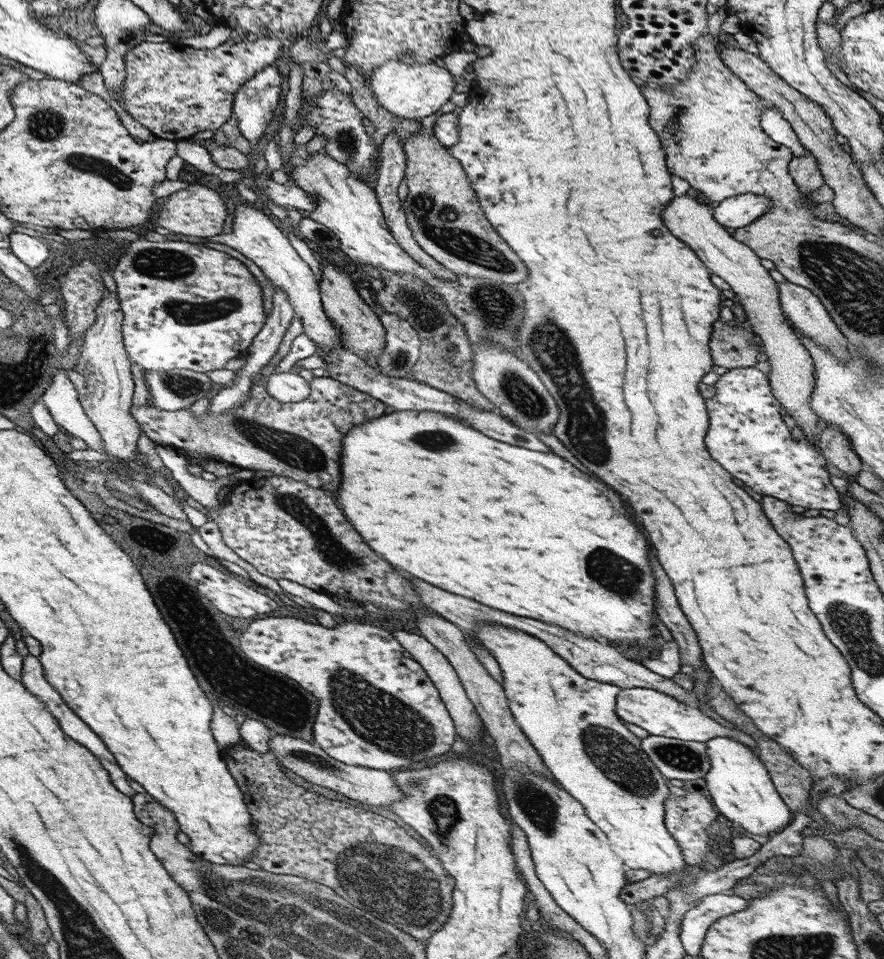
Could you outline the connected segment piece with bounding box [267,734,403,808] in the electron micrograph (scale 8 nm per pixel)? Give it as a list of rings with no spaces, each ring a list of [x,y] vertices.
[[[272,734],[267,746],[268,752],[273,752],[273,756],[285,768],[313,784],[334,790],[351,800],[357,800],[371,806],[388,806],[390,808],[393,801],[403,797],[403,792],[399,792],[399,788],[395,786],[393,778],[386,771],[339,762],[327,755],[325,751],[321,750],[313,742],[281,734]]]

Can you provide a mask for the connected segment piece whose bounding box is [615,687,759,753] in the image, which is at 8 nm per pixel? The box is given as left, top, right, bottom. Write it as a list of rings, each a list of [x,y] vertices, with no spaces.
[[[630,688],[621,689],[617,693],[615,702],[615,714],[624,720],[646,730],[649,735],[664,736],[665,738],[676,738],[677,740],[686,740],[693,742],[705,742],[707,739],[725,736],[745,744],[752,748],[754,753],[759,752],[757,743],[751,736],[735,728],[721,726],[705,713],[702,713],[697,707],[689,707],[668,695],[653,689]]]

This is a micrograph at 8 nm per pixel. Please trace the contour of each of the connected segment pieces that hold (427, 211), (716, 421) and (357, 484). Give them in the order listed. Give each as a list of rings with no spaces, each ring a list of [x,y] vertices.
[[[419,127],[411,137],[405,138],[402,144],[406,158],[404,170],[404,180],[408,193],[401,206],[405,215],[405,222],[411,231],[413,240],[417,246],[436,260],[447,270],[477,278],[489,278],[495,283],[499,281],[517,284],[527,280],[529,272],[527,266],[517,258],[515,251],[507,246],[507,243],[497,235],[495,229],[483,215],[483,209],[477,201],[477,193],[471,188],[463,167],[447,147],[442,145],[433,132],[425,132],[423,127]]]
[[[749,366],[728,369],[719,376],[713,391],[712,398],[704,400],[709,426],[703,440],[715,462],[745,487],[791,506],[819,511],[842,507],[838,490],[829,483],[826,460],[806,442],[807,438],[795,442],[779,415],[780,404],[772,396],[763,372]]]
[[[401,410],[393,411],[391,414],[385,414],[385,416],[379,416],[379,418],[373,418],[373,420],[367,420],[367,422],[363,422],[363,424],[359,424],[359,426],[353,426],[353,428],[343,436],[343,440],[341,440],[341,458],[339,458],[339,462],[341,462],[341,482],[339,482],[339,488],[337,488],[337,492],[335,492],[335,494],[337,494],[335,500],[337,500],[337,504],[341,506],[343,516],[345,516],[347,522],[353,526],[353,530],[361,536],[361,540],[363,540],[373,552],[381,554],[383,560],[389,562],[391,566],[395,566],[397,570],[403,570],[403,572],[411,574],[413,578],[419,578],[419,580],[423,580],[423,582],[427,582],[427,584],[436,586],[451,594],[467,596],[467,598],[471,598],[471,600],[475,600],[475,602],[479,602],[479,604],[505,611],[509,614],[527,616],[527,618],[541,620],[541,622],[545,623],[551,622],[551,624],[559,624],[560,627],[571,631],[571,633],[579,633],[602,642],[608,641],[608,644],[619,641],[645,642],[647,638],[653,635],[651,628],[655,627],[655,625],[653,624],[651,616],[652,614],[657,616],[655,613],[655,592],[653,592],[653,581],[655,580],[653,580],[651,568],[647,566],[647,557],[649,556],[647,556],[647,546],[645,546],[643,536],[639,534],[639,530],[635,528],[635,524],[633,524],[631,520],[627,520],[629,516],[627,516],[627,512],[623,510],[623,506],[621,506],[617,494],[613,494],[607,486],[601,486],[601,482],[583,476],[581,470],[575,468],[575,466],[571,466],[569,462],[557,458],[555,454],[551,452],[541,454],[541,452],[533,452],[533,450],[523,450],[523,448],[517,448],[517,446],[509,446],[509,444],[505,444],[505,442],[497,442],[497,440],[487,438],[485,434],[477,432],[477,430],[464,424],[464,422],[460,422],[457,418],[448,416],[446,413],[439,414],[431,411],[415,412],[413,410]]]

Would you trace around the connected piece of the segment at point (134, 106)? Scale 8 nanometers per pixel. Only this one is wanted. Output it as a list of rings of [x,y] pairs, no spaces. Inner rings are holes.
[[[261,37],[257,40],[253,40],[253,42],[237,42],[237,43],[223,43],[216,48],[211,49],[195,49],[189,48],[189,46],[183,46],[177,41],[170,40],[166,42],[159,42],[159,44],[155,44],[155,42],[141,42],[137,44],[135,47],[131,47],[128,52],[123,55],[123,68],[125,69],[125,80],[123,80],[123,88],[121,88],[121,92],[119,92],[119,96],[115,96],[115,94],[111,94],[114,96],[115,100],[122,106],[135,122],[139,122],[141,126],[147,128],[150,133],[155,136],[157,139],[170,140],[170,141],[181,141],[187,140],[196,132],[201,132],[201,130],[211,130],[214,131],[216,128],[219,128],[226,120],[229,120],[232,116],[232,102],[234,97],[234,92],[241,88],[245,82],[247,82],[248,78],[251,77],[257,70],[261,70],[263,66],[269,66],[273,63],[275,58],[277,58],[277,53],[279,52],[279,48],[285,43],[286,40],[280,37]]]

